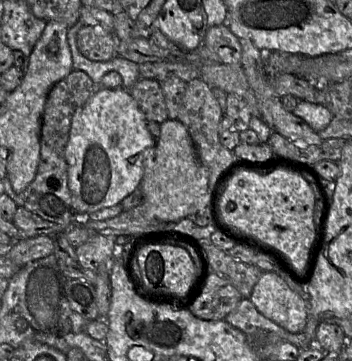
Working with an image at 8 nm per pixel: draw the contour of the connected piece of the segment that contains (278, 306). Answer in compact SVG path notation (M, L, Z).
M263 272L249 298L267 319L291 333L304 331L308 319L306 296L291 289L275 272Z

